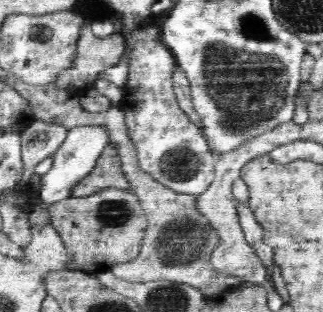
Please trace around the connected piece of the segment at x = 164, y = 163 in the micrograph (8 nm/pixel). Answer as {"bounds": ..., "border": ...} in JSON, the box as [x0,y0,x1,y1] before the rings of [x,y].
{"bounds":[117,25,218,196],"border":[[[142,25],[135,31],[125,34],[126,52],[130,52],[129,80],[123,87],[124,94],[117,105],[123,108],[129,130],[129,138],[136,143],[139,166],[147,170],[161,185],[177,193],[200,196],[214,180],[214,167],[218,161],[217,156],[211,153],[206,139],[197,124],[189,121],[187,114],[179,107],[174,92],[173,79],[176,71],[176,60],[161,39],[162,27],[159,25]]]}

